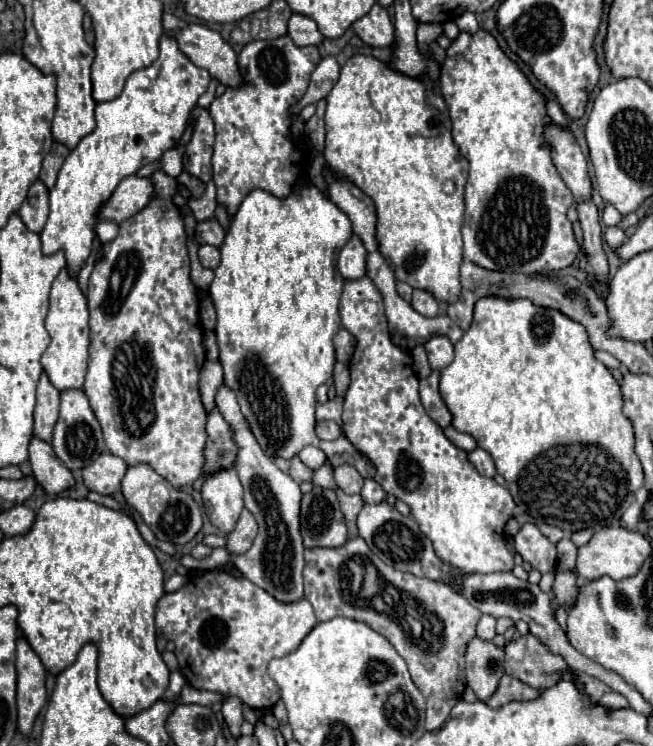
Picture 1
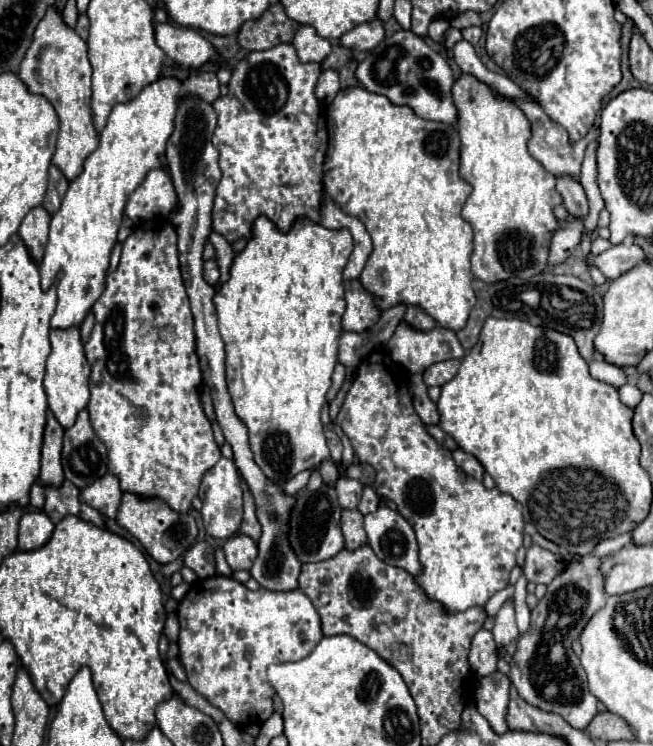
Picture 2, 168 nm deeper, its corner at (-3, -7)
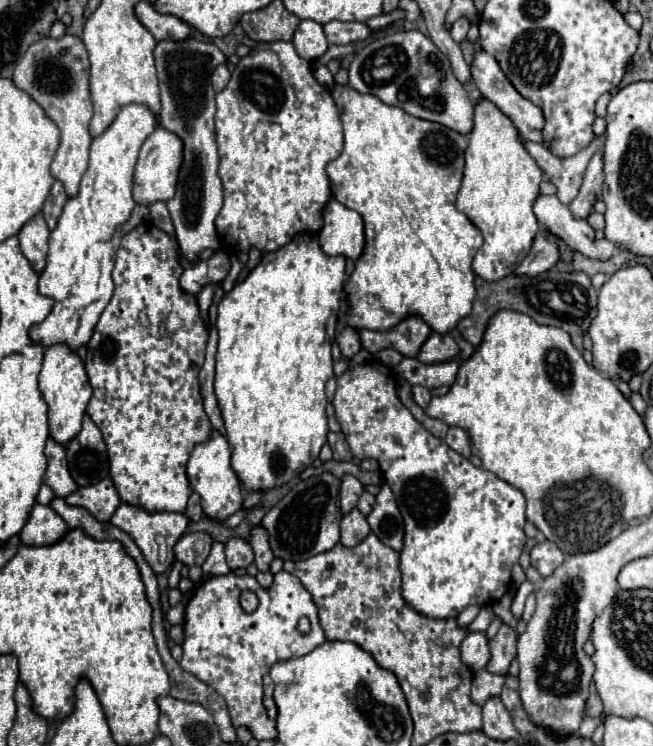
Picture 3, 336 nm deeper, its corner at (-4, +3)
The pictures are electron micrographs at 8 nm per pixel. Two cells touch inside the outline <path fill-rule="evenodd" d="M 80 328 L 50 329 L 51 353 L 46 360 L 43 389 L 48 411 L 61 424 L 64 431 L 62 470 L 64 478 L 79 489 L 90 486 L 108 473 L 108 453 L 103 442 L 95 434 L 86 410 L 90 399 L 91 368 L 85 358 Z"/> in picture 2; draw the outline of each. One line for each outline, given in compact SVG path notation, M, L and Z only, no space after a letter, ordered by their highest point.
M50 329L51 353L46 360L43 389L47 398L48 411L52 412L57 422L63 427L63 431L75 424L77 416L82 410L86 410L90 399L91 368L85 358L79 329Z
M82 410L71 428L64 430L62 448L64 478L79 489L108 473L108 453L95 434L87 410Z

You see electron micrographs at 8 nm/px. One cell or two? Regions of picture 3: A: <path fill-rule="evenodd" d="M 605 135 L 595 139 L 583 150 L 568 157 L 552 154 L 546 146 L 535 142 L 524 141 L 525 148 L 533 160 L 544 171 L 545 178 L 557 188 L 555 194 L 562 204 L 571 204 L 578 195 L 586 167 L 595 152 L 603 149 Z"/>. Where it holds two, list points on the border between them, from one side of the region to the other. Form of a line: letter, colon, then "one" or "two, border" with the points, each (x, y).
A: one

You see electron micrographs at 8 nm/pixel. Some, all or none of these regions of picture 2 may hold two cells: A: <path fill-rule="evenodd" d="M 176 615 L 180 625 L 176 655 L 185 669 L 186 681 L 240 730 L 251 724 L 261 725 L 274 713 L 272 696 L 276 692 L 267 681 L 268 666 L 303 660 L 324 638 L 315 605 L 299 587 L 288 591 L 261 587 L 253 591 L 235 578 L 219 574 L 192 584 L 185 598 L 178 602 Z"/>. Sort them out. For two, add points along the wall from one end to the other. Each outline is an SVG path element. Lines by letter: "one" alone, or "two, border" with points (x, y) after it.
A: one

